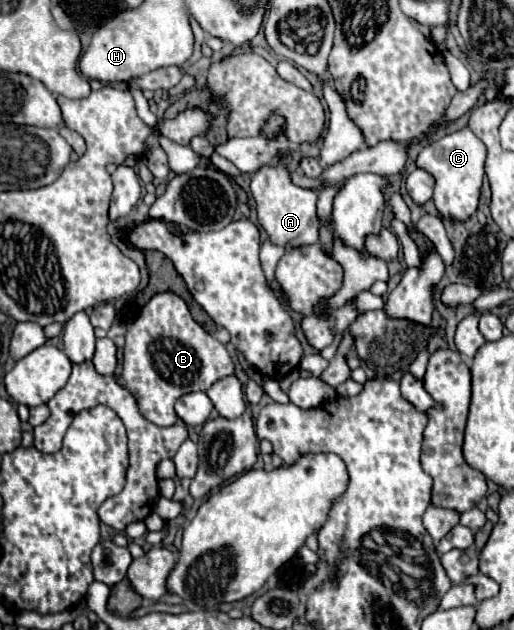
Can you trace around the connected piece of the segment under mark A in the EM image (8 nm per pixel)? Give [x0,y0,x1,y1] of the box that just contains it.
[251,162,319,248]

